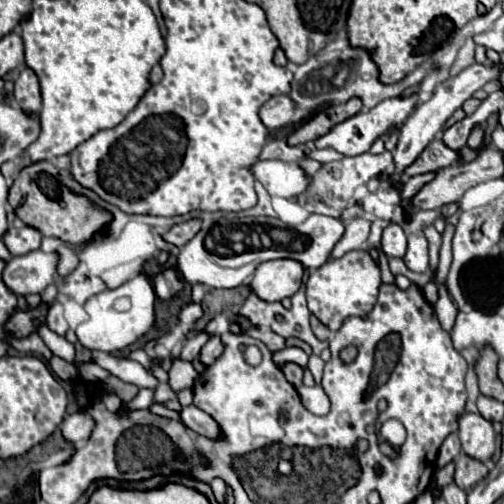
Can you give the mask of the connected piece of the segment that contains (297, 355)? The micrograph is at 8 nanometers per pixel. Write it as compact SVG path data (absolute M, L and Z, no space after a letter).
M284 347L284 349L272 353L272 361L278 367L284 367L288 363L296 363L296 365L300 365L304 369L306 363L308 363L308 355L300 347Z

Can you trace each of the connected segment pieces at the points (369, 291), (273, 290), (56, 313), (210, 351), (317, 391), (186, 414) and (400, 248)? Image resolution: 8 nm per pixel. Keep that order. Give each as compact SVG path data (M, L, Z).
M350 251L340 259L328 261L326 265L310 271L306 283L308 309L314 313L330 331L338 331L348 317L366 317L376 303L382 279L380 269L366 251Z
M292 259L266 261L256 267L250 287L262 301L282 301L284 297L292 297L298 291L302 271L304 267Z
M58 299L52 301L50 307L48 307L46 325L48 325L54 333L58 333L58 335L64 335L64 333L68 331L68 323L66 323L66 319L64 319L64 309L62 309L62 305L60 305Z
M212 337L212 339L204 345L204 349L202 349L202 353L200 353L200 359L202 359L204 365L212 365L212 363L220 357L220 353L222 353L222 339L220 339L220 337Z
M300 385L298 387L298 395L302 399L302 405L314 413L314 415L326 415L330 411L330 401L324 393L324 389L320 385L314 385L314 387L306 387L306 385Z
M188 405L180 409L180 419L186 427L190 427L192 431L210 437L210 439L218 439L220 437L220 427L216 425L216 421L204 413L202 409L198 409L196 405Z
M390 223L382 233L380 245L382 245L382 251L388 257L404 257L404 253L406 253L406 233L404 233L404 229L396 223Z

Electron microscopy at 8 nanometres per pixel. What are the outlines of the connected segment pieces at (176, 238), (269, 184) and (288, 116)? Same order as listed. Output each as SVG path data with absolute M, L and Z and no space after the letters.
M190 219L186 223L178 223L174 225L168 233L162 235L162 239L174 247L182 247L186 241L190 241L196 233L200 231L200 221L198 219Z
M256 161L254 177L266 187L272 197L298 197L304 193L312 177L298 163L284 161Z
M276 95L264 103L264 107L260 109L260 119L272 133L284 125L293 123L294 111L296 111L296 105L294 101L290 101L288 95Z

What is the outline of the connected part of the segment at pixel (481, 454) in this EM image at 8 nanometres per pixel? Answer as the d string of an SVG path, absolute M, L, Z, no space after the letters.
M464 413L460 417L458 435L462 441L462 449L466 451L468 457L488 461L494 455L496 435L492 423L486 421L480 413Z

